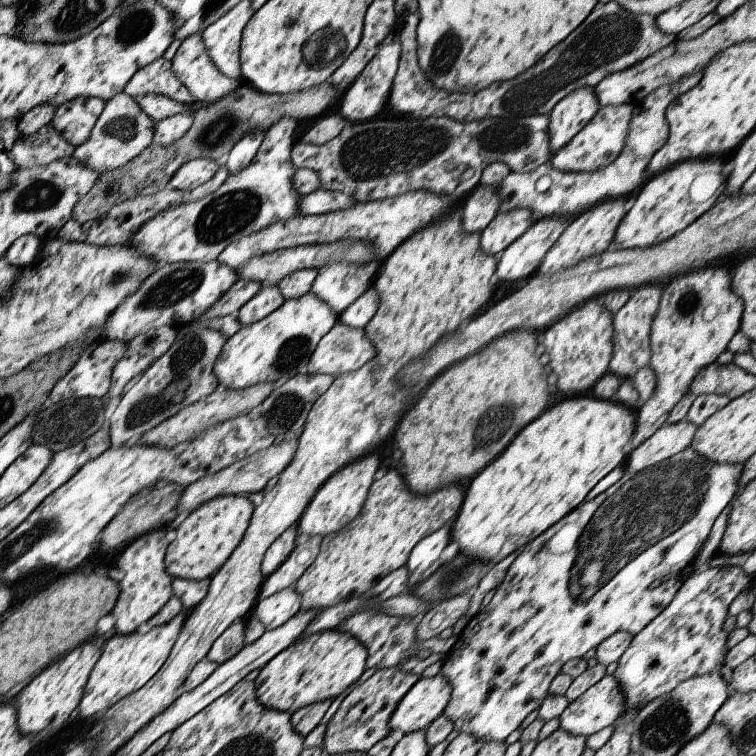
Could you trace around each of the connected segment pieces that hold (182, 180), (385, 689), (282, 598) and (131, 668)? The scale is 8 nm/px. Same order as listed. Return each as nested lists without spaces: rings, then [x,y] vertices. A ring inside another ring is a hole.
[[[197,158],[185,162],[168,181],[167,186],[185,192],[194,190],[198,185],[208,182],[216,174],[220,162],[209,158]]]
[[[397,666],[378,669],[366,682],[356,686],[344,698],[333,718],[328,722],[322,747],[325,755],[337,755],[352,751],[368,752],[392,732],[389,725],[398,703],[420,680],[420,675],[402,671]]]
[[[290,585],[280,592],[258,601],[252,613],[260,619],[262,624],[265,624],[266,631],[274,630],[300,612],[302,601],[295,586]]]
[[[184,608],[174,618],[160,626],[146,626],[127,635],[112,636],[103,647],[103,653],[94,665],[88,682],[84,687],[78,721],[90,718],[94,714],[102,714],[114,706],[120,699],[135,693],[142,688],[166,662],[172,647],[179,637],[186,622],[188,613]]]

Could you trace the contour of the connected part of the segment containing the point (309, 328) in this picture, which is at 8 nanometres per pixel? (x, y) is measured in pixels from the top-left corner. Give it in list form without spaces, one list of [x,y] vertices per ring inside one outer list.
[[[311,290],[301,297],[285,300],[280,308],[254,324],[242,326],[224,343],[220,356],[214,363],[214,372],[220,386],[229,389],[243,389],[264,381],[273,382],[275,388],[282,386],[294,375],[306,372],[306,367],[309,365],[318,342],[332,330],[332,327],[338,322],[338,318],[339,314]]]

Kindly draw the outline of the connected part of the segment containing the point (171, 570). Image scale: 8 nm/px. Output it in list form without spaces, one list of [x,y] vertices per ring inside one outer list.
[[[222,495],[195,508],[177,527],[176,538],[167,546],[166,572],[174,579],[210,579],[240,544],[254,509],[247,495]]]

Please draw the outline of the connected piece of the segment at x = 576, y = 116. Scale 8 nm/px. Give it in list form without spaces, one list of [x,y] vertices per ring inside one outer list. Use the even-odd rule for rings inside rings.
[[[583,86],[565,96],[549,114],[550,144],[553,154],[576,136],[600,107],[595,87]]]

